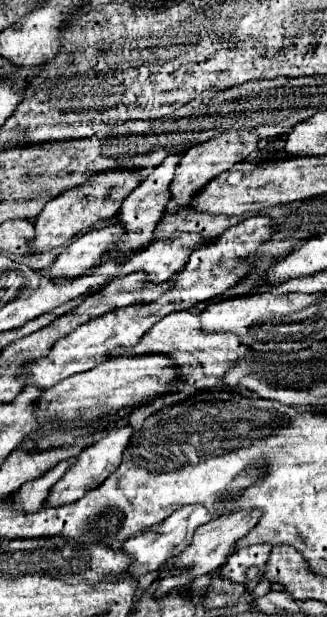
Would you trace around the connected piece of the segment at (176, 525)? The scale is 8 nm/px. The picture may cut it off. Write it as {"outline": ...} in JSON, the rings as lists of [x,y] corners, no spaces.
{"outline":[[[188,505],[188,507],[182,507],[178,509],[176,513],[172,513],[170,517],[166,517],[160,525],[154,525],[134,537],[130,537],[126,543],[124,543],[124,551],[134,555],[134,563],[130,565],[130,573],[134,577],[140,577],[142,573],[148,573],[148,571],[158,571],[160,567],[164,567],[170,559],[178,557],[190,543],[192,543],[192,535],[194,531],[212,521],[212,513],[208,513],[202,505]]]}

